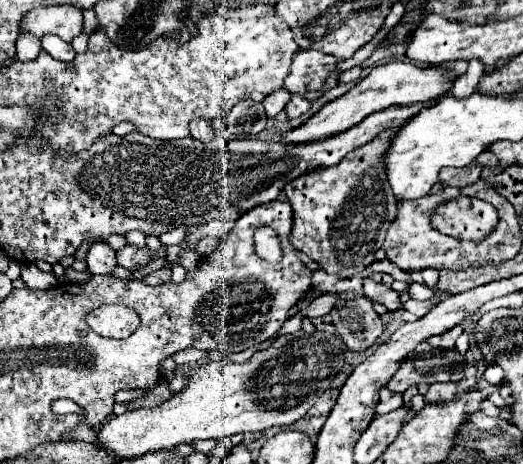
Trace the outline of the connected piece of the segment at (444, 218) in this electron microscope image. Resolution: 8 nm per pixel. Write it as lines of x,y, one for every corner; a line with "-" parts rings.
477,197
443,199
431,215
431,225
455,239
481,241
497,225
497,211

